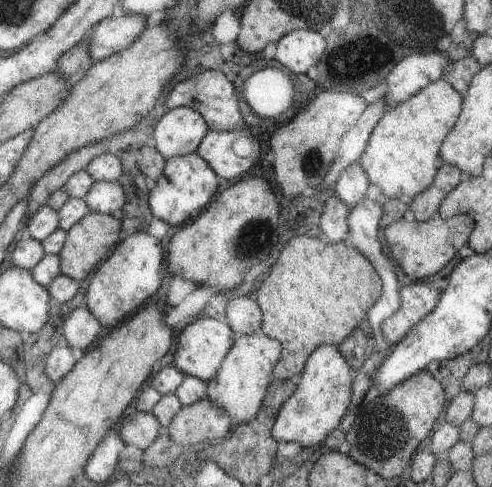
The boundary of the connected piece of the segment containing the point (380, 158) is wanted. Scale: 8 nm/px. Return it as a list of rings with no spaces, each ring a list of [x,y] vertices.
[[[440,78],[425,84],[421,90],[417,90],[407,98],[399,102],[397,106],[387,109],[377,124],[371,130],[365,148],[361,151],[357,164],[365,172],[368,184],[376,186],[383,196],[387,198],[399,198],[399,196],[413,196],[423,192],[431,182],[433,176],[437,174],[437,168],[441,166],[441,160],[437,156],[439,146],[449,129],[455,124],[462,96],[459,96],[449,84],[445,84]]]

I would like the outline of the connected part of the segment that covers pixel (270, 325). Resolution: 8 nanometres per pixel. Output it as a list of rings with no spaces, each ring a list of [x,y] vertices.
[[[293,236],[291,240],[287,240],[275,264],[269,268],[267,276],[257,286],[253,298],[262,316],[258,329],[263,336],[274,338],[281,345],[279,360],[272,370],[273,380],[283,382],[290,376],[299,375],[307,357],[317,345],[337,346],[345,340],[357,324],[365,319],[368,308],[375,304],[380,292],[377,272],[358,250],[348,247],[343,242],[323,244],[318,238],[309,236]]]

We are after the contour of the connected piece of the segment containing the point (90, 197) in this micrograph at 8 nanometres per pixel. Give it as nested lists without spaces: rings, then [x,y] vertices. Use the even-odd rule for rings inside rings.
[[[94,181],[83,196],[89,213],[118,214],[125,204],[125,192],[116,181]]]

